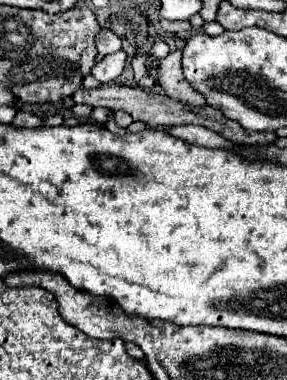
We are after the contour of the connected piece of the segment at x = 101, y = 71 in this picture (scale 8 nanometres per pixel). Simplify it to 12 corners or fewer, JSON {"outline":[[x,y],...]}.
{"outline":[[114,52],[92,68],[92,76],[106,84],[120,76],[126,52]]}

